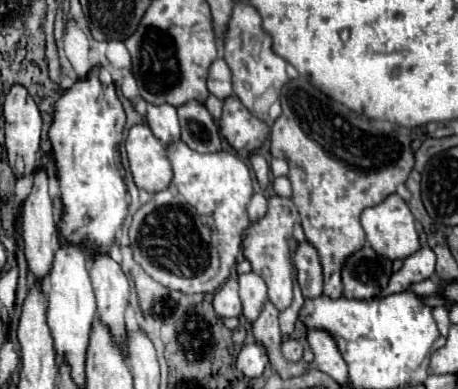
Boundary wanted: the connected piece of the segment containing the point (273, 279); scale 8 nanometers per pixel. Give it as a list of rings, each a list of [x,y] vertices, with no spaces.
[[[271,197],[267,215],[261,221],[249,225],[249,229],[245,231],[245,241],[243,241],[245,257],[251,261],[253,271],[265,279],[267,289],[269,289],[269,301],[279,311],[285,311],[291,305],[291,301],[293,301],[291,257],[289,257],[289,243],[287,243],[287,239],[291,237],[293,223],[297,219],[299,219],[299,211],[297,211],[297,207],[295,207],[295,203],[291,199]]]

